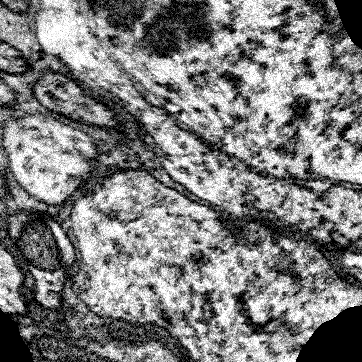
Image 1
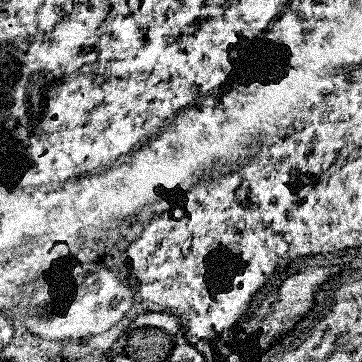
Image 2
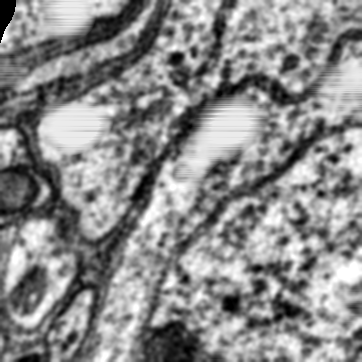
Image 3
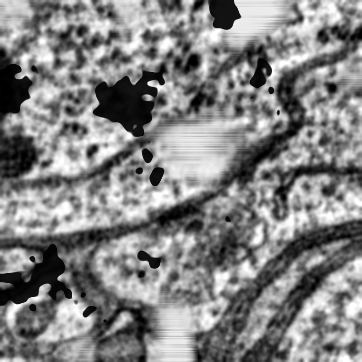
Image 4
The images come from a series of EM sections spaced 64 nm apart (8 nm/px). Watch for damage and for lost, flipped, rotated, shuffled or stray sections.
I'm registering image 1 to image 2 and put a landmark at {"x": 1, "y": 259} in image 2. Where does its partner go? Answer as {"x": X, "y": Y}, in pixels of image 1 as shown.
{"x": 33, "y": 44}

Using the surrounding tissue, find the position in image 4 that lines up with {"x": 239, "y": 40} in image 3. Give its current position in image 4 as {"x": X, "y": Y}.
{"x": 323, "y": 150}

